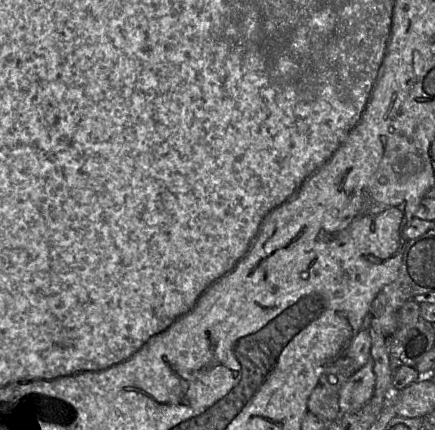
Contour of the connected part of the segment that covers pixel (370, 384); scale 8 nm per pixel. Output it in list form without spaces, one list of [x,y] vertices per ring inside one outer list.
[[[370,357],[340,389],[340,414],[357,412],[369,402],[374,394],[375,380],[374,362]]]

